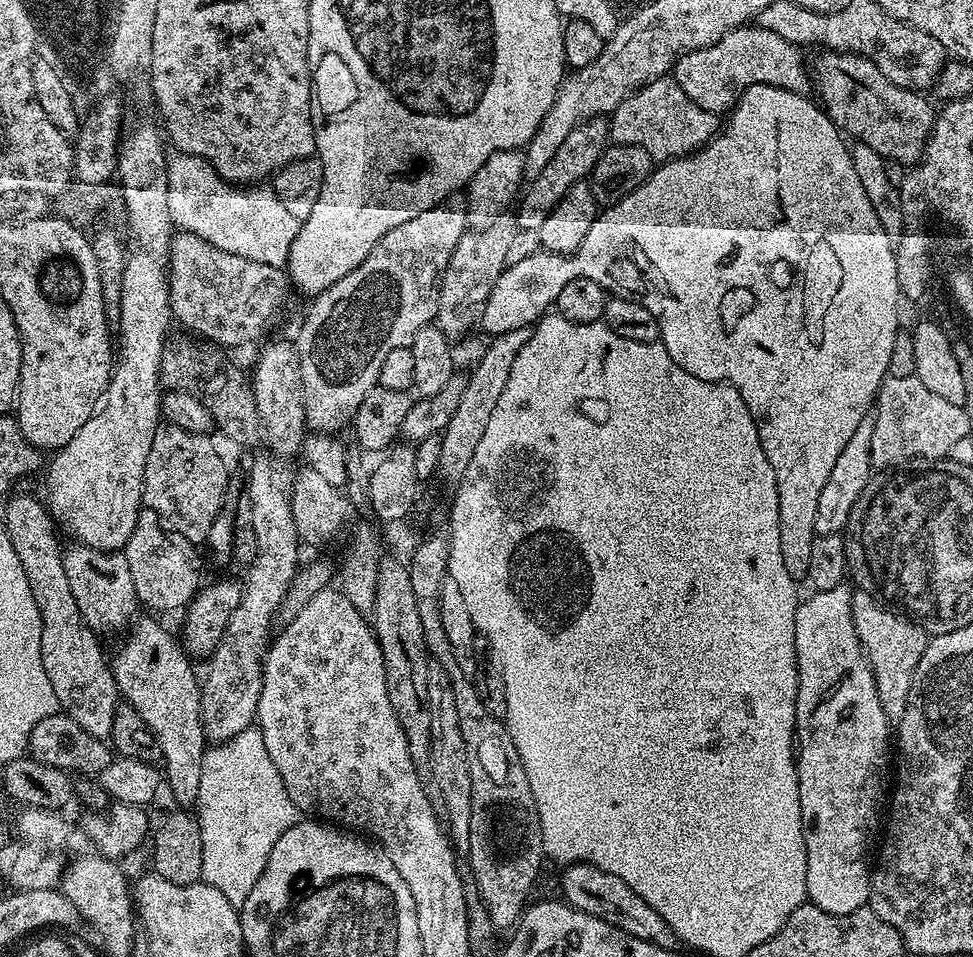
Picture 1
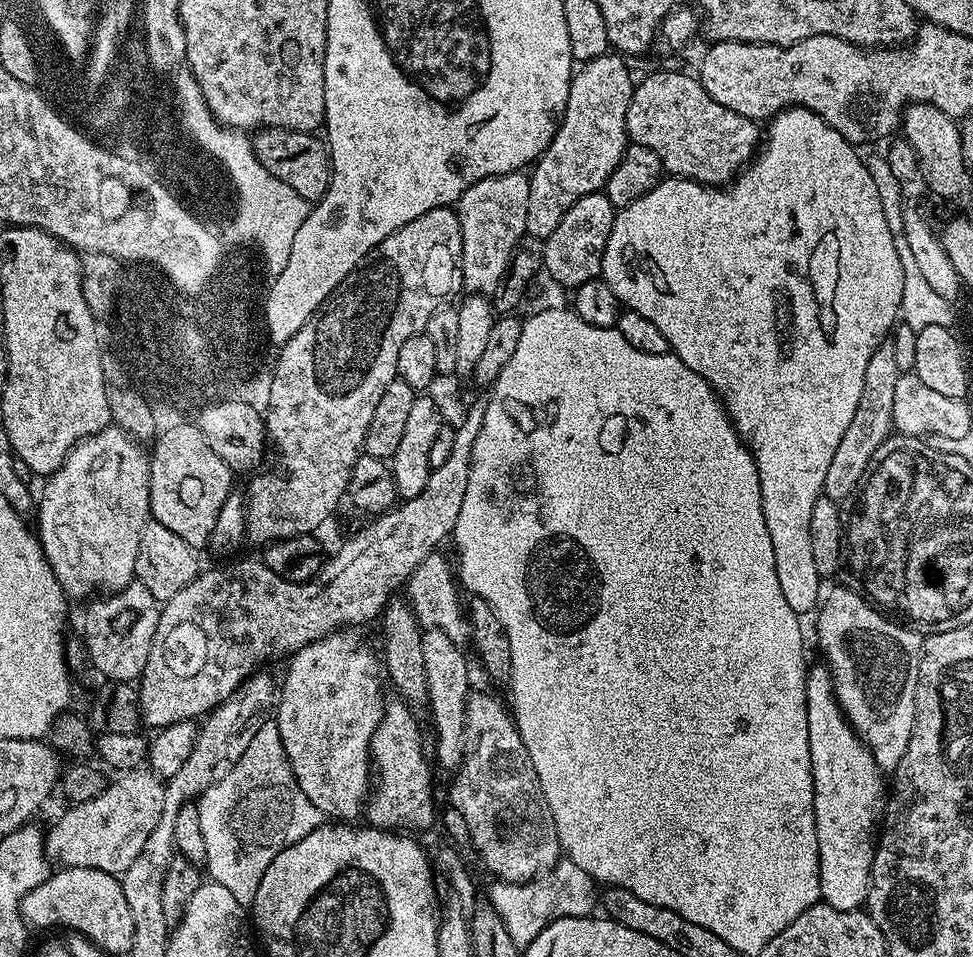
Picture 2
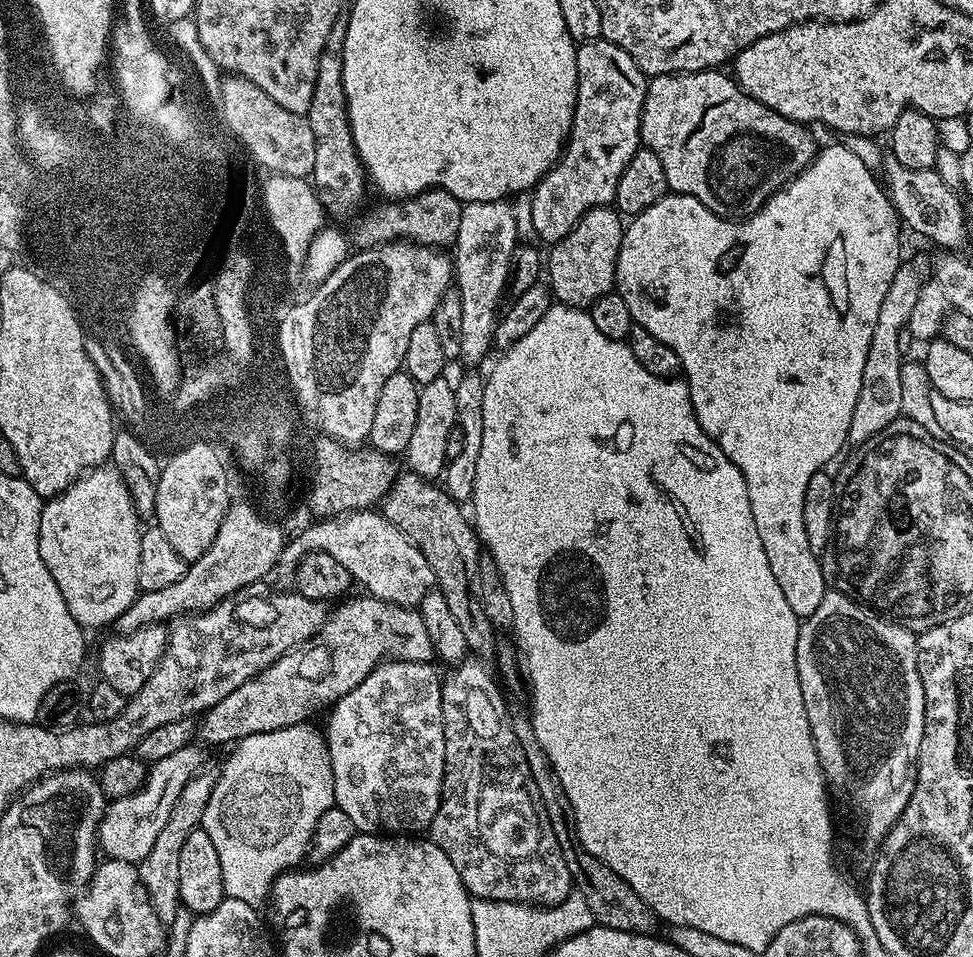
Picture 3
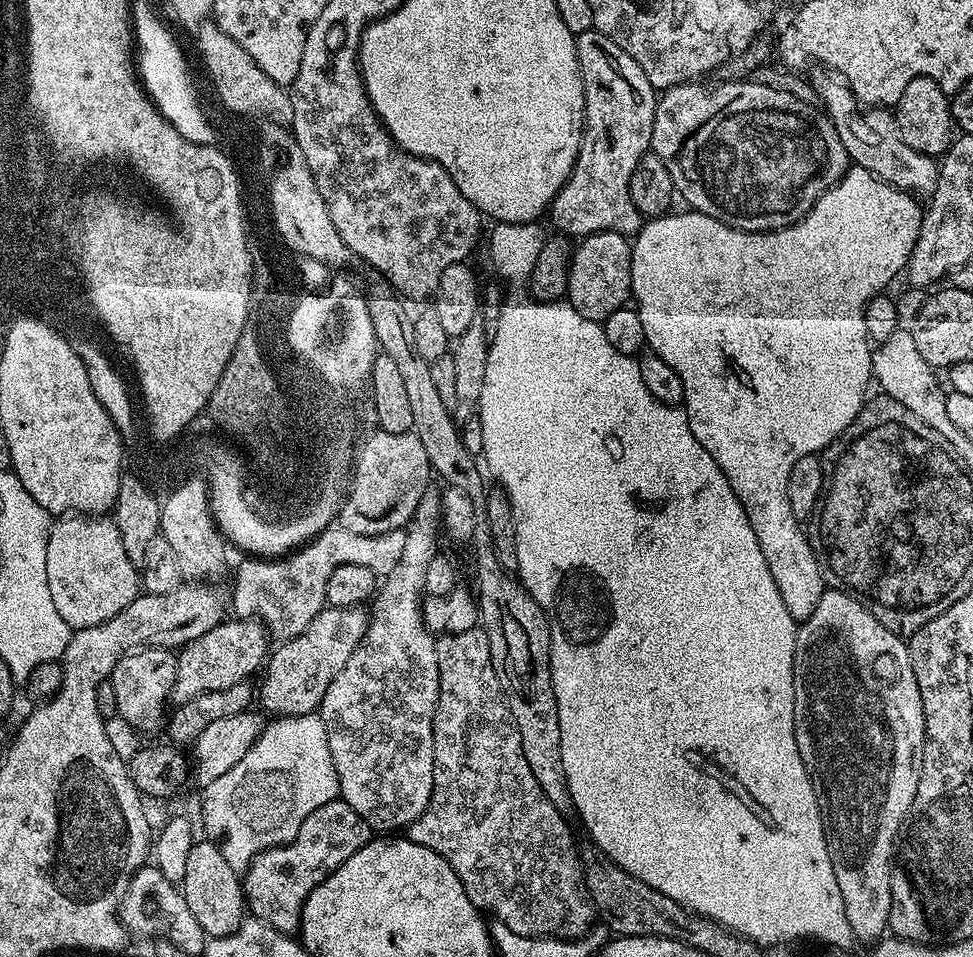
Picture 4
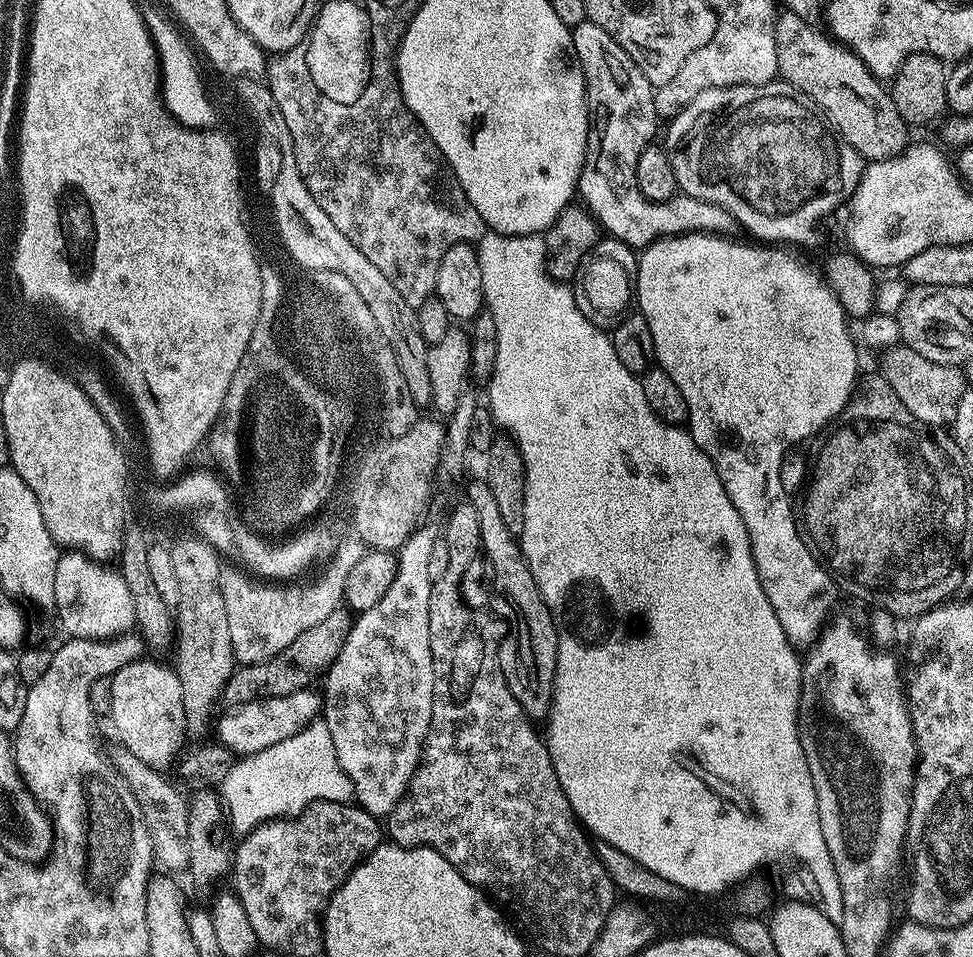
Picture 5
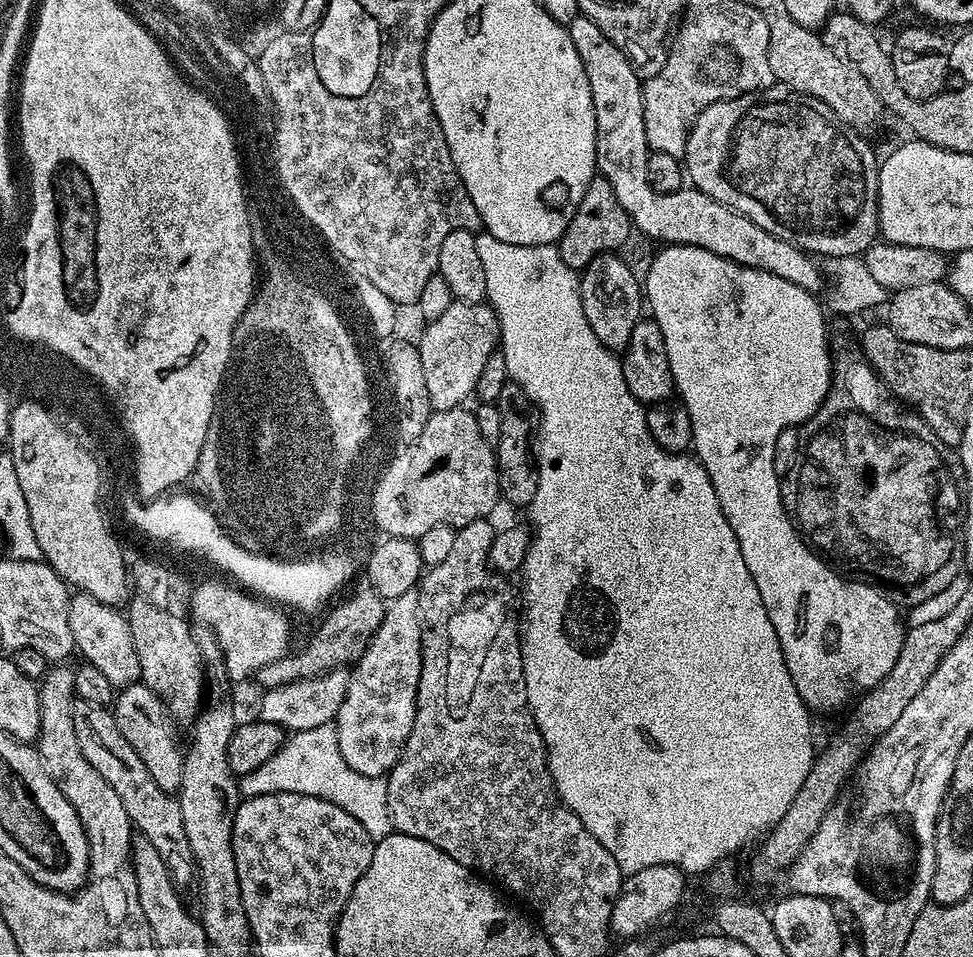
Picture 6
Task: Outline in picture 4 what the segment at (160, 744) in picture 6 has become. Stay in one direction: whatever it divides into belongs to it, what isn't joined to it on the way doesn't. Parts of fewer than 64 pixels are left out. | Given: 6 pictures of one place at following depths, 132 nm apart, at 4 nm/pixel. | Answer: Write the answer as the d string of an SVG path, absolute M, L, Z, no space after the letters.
M145 646L128 653L116 663L110 679L114 686L116 711L121 721L124 719L144 732L154 731L159 724L161 727L166 716L164 703L169 703L172 688L176 685L176 656L169 649Z

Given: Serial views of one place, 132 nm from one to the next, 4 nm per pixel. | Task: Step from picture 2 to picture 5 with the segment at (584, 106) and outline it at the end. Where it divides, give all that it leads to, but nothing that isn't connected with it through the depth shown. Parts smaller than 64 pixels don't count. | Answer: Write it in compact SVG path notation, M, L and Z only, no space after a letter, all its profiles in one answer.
M589 19L583 20L577 28L572 29L572 41L584 75L584 88L588 92L588 107L591 119L594 121L588 134L588 149L584 159L584 169L580 175L578 196L579 199L585 200L581 201L595 216L601 229L611 239L626 244L633 250L643 250L655 240L662 240L666 236L686 236L690 232L731 237L735 233L732 231L737 231L738 225L729 212L722 210L722 206L705 200L689 199L687 201L688 220L680 220L680 211L684 208L683 202L685 203L683 199L677 198L668 200L665 204L659 204L650 202L644 197L642 190L638 190L638 178L636 177L638 157L642 155L642 150L646 150L648 144L653 143L655 136L652 135L655 134L656 123L658 123L654 86L646 78L646 74L638 70L630 54L626 54L626 50L622 50L622 46L618 46L618 42L614 42L614 38L610 38L610 34L602 30L602 26L593 24Z

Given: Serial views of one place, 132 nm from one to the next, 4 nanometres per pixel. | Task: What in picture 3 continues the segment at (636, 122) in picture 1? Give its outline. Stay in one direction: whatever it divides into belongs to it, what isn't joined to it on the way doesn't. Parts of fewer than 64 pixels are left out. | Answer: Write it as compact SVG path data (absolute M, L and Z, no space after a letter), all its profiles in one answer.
M709 70L651 77L640 119L640 138L658 154L673 193L698 198L716 216L743 218L756 213L774 193L812 163L818 143L805 125L770 110L770 106L762 106L762 102L747 96L731 75L722 73Z

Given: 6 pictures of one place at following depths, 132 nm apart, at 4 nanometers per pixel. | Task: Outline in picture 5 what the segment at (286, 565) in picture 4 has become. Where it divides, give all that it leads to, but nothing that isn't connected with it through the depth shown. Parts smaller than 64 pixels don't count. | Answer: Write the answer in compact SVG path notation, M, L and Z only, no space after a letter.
M342 542L336 548L334 555L327 561L328 569L313 584L304 584L301 588L261 582L239 567L221 567L218 590L222 590L222 602L226 602L232 652L240 664L274 658L274 654L286 650L286 646L290 646L298 634L310 630L310 626L318 626L318 622L324 621L330 614L334 614L334 610L342 607L345 603L344 583L361 555L354 545L348 543Z

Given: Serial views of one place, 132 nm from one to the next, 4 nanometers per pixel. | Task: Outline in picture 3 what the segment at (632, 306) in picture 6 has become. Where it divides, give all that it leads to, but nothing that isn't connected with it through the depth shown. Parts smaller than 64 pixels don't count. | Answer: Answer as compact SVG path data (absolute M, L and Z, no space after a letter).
M615 207L591 208L558 243L551 245L546 256L546 283L553 297L567 308L591 309L602 294L616 287L616 263L618 250L626 224Z

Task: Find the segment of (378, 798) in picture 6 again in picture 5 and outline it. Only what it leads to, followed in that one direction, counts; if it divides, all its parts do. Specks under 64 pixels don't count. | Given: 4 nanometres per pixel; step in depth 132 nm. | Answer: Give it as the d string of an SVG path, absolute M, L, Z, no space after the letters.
M320 718L266 750L237 759L222 781L222 799L233 829L251 830L263 821L299 814L314 800L348 802L353 796L352 779L342 770L330 730Z

